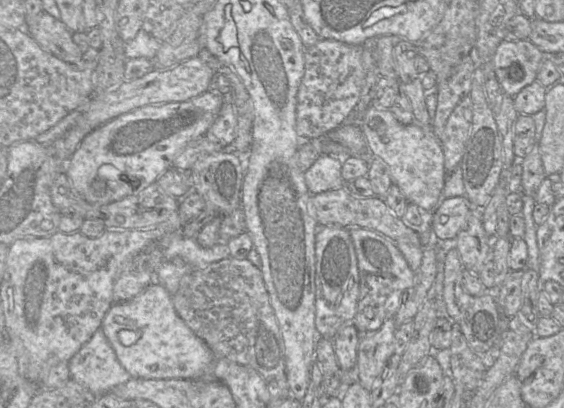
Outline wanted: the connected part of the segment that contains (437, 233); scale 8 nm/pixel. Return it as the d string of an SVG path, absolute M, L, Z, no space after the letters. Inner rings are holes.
M466 196L452 197L452 198L442 198L439 202L437 208L430 214L430 229L433 233L433 237L441 241L453 241L458 233L465 228L467 221L467 215L471 210L481 210L475 209Z

